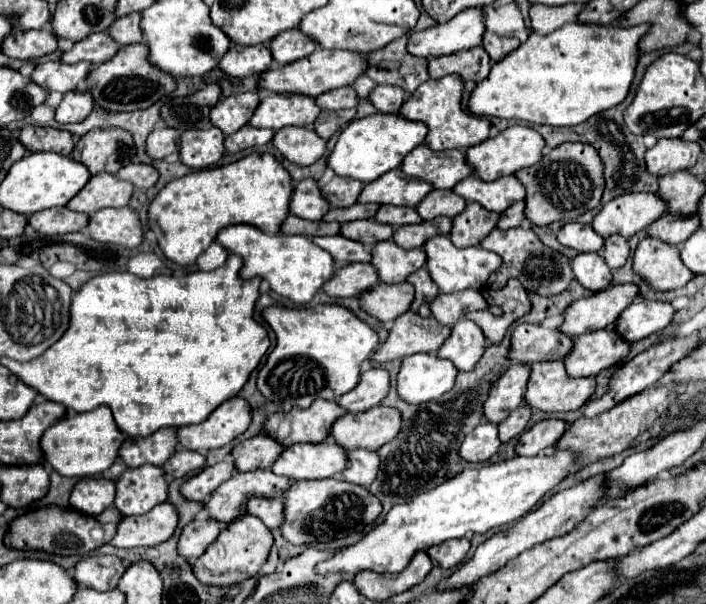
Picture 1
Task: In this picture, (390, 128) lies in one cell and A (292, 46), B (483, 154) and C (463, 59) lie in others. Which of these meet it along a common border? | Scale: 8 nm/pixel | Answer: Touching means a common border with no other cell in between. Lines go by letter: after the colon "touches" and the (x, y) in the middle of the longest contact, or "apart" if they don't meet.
A: apart
B: apart
C: apart

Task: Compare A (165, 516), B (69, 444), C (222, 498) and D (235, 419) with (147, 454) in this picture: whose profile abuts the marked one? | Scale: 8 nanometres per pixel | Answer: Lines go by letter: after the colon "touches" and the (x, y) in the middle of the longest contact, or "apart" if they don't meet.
A: apart
B: touches (120, 446)
C: apart
D: touches (176, 437)

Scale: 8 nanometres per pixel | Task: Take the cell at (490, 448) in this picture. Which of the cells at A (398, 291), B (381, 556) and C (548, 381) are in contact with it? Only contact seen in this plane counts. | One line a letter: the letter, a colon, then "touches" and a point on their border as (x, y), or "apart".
A: apart
B: touches (484, 463)
C: apart

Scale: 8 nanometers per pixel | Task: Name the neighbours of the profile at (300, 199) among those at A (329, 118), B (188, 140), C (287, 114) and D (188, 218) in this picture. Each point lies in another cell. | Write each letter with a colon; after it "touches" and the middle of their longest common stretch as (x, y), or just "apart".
A: apart
B: apart
C: apart
D: touches (290, 199)

